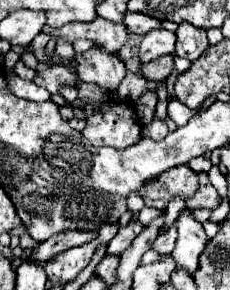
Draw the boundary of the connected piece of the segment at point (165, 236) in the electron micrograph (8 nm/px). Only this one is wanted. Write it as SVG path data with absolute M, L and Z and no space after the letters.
M171 226L167 232L159 234L157 240L151 244L151 250L159 252L159 254L171 254L171 252L173 252L173 242L175 242L175 238L177 238L175 232L177 232L175 226Z

